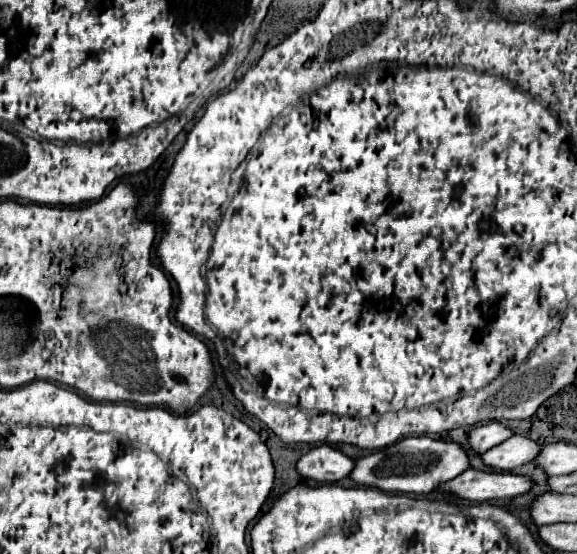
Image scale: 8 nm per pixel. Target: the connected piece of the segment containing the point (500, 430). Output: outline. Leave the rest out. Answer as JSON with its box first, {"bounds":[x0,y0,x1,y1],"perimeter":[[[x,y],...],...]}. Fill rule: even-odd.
{"bounds":[470,421,514,453],"perimeter":[[[492,421],[488,425],[482,425],[482,427],[474,427],[470,431],[470,447],[478,453],[486,453],[488,449],[504,443],[506,439],[510,439],[514,435],[512,429],[508,429],[506,425],[498,423],[498,421]]]}

